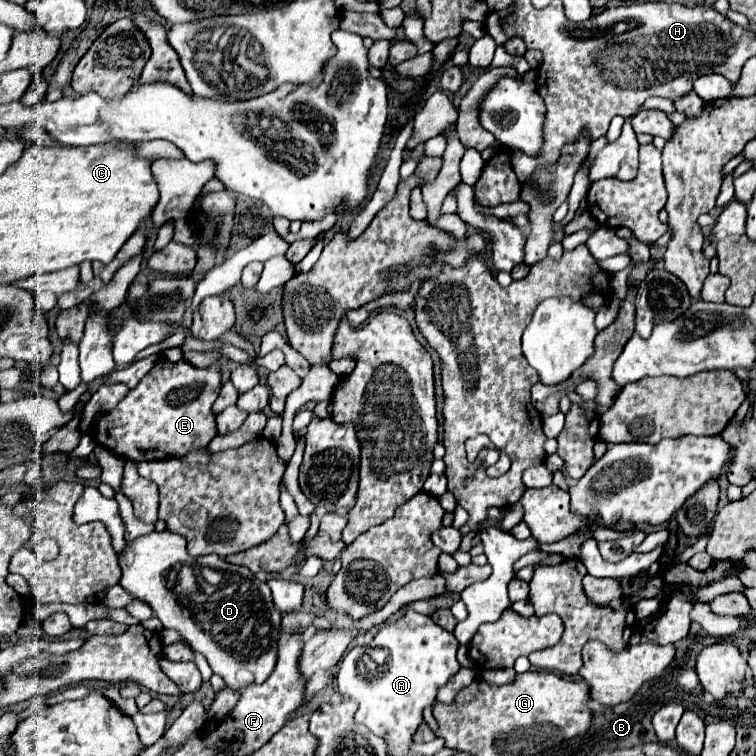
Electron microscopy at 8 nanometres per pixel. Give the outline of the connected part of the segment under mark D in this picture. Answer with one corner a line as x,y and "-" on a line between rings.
151,532
127,542
125,550
117,558
121,568
119,584
131,592
135,600
151,606
153,614
163,622
165,628
177,630
193,650
201,652
215,674
219,674
229,688
237,688
237,674
241,670
253,674
255,684
263,684
275,668
277,640
281,632
281,612
271,600
271,590
265,582
257,580
247,568
225,562
223,558
199,556
193,558
185,550
185,538
173,532

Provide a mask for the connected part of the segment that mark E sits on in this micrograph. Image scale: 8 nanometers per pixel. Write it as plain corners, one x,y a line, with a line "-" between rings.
163,358
113,410
105,410
91,424
89,434
99,446
125,460
147,452
161,452
163,458
185,456
191,450
205,448
215,438
217,428
211,406
219,390
221,366
217,362
207,368
197,368
185,360
173,364

